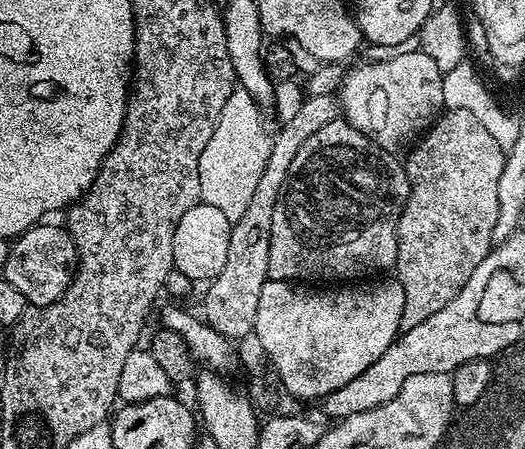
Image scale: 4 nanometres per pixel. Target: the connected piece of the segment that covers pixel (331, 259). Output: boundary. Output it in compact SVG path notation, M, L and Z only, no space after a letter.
M342 117L329 121L317 133L313 133L297 150L289 168L289 190L285 202L273 217L268 279L355 281L360 277L374 276L379 273L374 271L382 267L394 268L397 225L403 206L411 195L407 168L399 158L398 154L381 149L381 145L374 143L368 135L361 133Z

